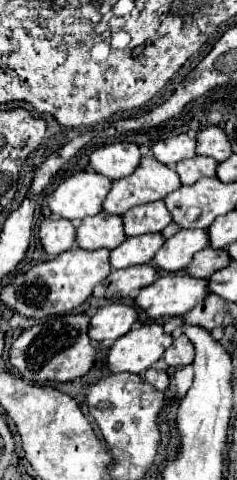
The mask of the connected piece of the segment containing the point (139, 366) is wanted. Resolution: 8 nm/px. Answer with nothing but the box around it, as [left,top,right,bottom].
[108,322,174,374]

